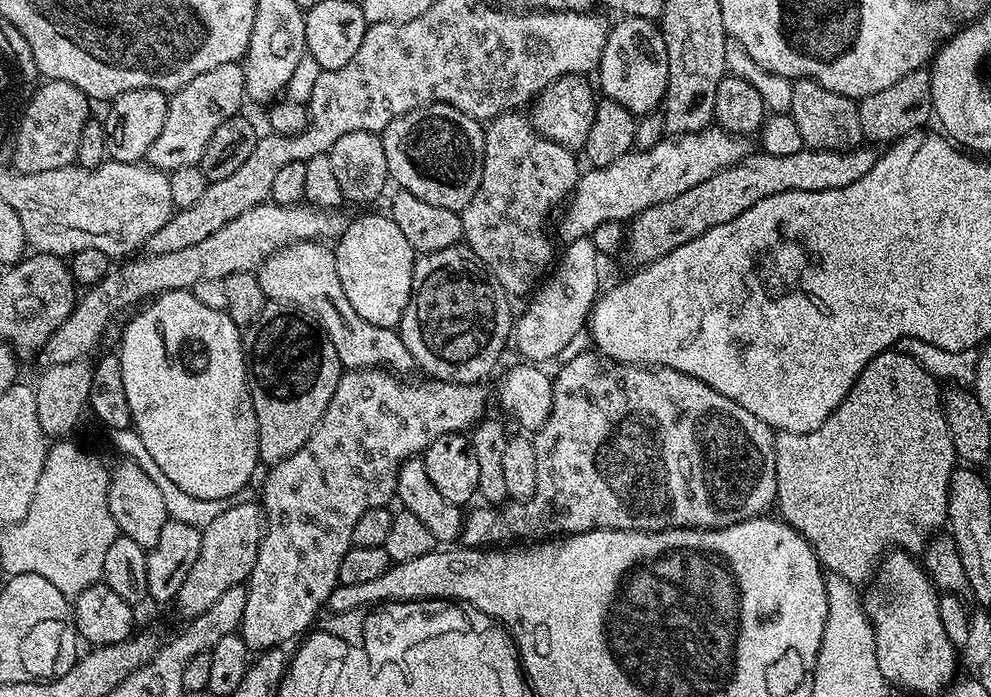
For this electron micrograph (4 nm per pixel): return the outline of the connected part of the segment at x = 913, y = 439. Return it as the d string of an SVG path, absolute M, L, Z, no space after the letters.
M889 350L889 351L886 351L886 352L883 352L883 353L882 353L882 354L878 354L878 355L877 355L877 356L875 356L875 357L874 357L874 359L873 359L873 360L871 360L871 362L869 362L869 363L868 363L868 365L867 365L867 366L865 366L865 368L864 368L864 369L863 369L863 370L862 370L862 374L858 374L858 378L857 378L857 379L856 379L856 381L855 381L855 382L854 382L854 386L850 386L850 390L849 390L849 391L848 391L848 393L847 393L847 394L846 394L846 398L842 398L842 402L841 402L841 403L840 403L840 404L839 404L839 405L838 405L838 407L836 407L836 408L835 408L835 410L833 410L833 411L832 411L832 413L831 413L831 414L830 414L830 418L826 418L826 422L822 422L822 426L818 426L818 430L810 430L810 431L809 431L809 432L807 432L807 433L806 433L806 434L798 434L798 435L797 435L797 436L796 436L796 435L795 435L795 434L793 434L793 432L776 432L776 433L775 433L775 437L776 437L776 445L775 445L775 446L774 446L774 470L775 470L775 471L776 471L776 503L775 503L775 507L776 507L776 508L777 508L777 509L779 509L779 508L780 508L780 512L781 512L781 513L780 513L780 512L779 512L779 515L780 515L780 516L781 516L781 517L782 517L782 519L783 519L783 521L784 521L784 523L786 523L786 524L788 524L788 525L790 525L790 526L791 526L791 527L792 527L792 528L793 528L793 529L794 529L794 530L798 530L798 534L802 534L802 538L806 538L806 539L807 539L807 540L808 540L808 544L809 544L809 545L810 545L810 546L811 546L811 547L812 547L812 549L813 549L813 550L814 550L814 554L815 554L815 555L816 555L816 556L817 556L817 557L818 557L818 558L819 558L819 560L820 560L820 567L821 567L821 568L823 568L823 569L825 569L825 570L827 570L827 571L828 571L828 572L829 572L829 573L831 573L831 575L833 575L833 576L841 576L841 577L842 577L842 578L843 578L843 579L844 579L844 580L848 580L848 581L850 581L850 582L851 582L851 584L855 584L855 585L857 585L857 586L863 586L863 584L864 584L864 583L865 583L865 584L864 584L864 585L867 585L867 584L868 584L868 583L869 583L869 581L871 581L871 580L872 580L872 579L873 579L873 576L874 576L874 572L873 572L873 568L874 568L874 565L875 565L875 564L876 564L876 563L877 563L877 561L879 561L879 560L880 560L880 559L881 559L881 557L883 557L883 556L884 556L884 555L885 555L885 553L887 553L887 552L888 552L888 551L889 551L889 550L903 550L903 551L905 551L905 552L907 552L907 553L909 553L909 554L920 554L920 553L923 553L923 551L924 551L924 549L925 549L925 548L927 548L927 547L928 547L928 541L929 541L929 540L931 540L931 539L932 539L932 537L933 537L933 536L935 536L935 535L937 535L937 533L939 533L939 532L940 532L940 531L941 531L941 529L943 529L943 528L944 528L944 527L945 527L945 525L947 525L947 522L948 522L948 483L949 483L949 482L950 482L950 478L951 478L951 477L952 477L952 471L954 471L954 469L956 469L956 467L958 467L958 457L957 457L957 455L956 455L956 451L955 451L955 450L954 450L954 442L950 442L950 434L949 434L949 433L948 433L948 423L947 423L947 422L946 422L946 418L945 418L945 417L944 417L944 401L943 401L943 399L942 399L942 388L941 388L941 385L940 385L940 384L939 384L939 383L938 383L938 381L937 381L937 379L936 379L936 377L935 377L935 376L932 376L932 375L930 375L930 373L928 373L928 372L927 372L927 371L926 371L926 370L922 370L922 366L918 366L918 362L914 362L914 358L910 358L910 357L909 357L909 356L907 356L907 355L906 355L906 354L902 354L902 353L901 353L901 352L898 352L898 351L895 351L895 350Z

